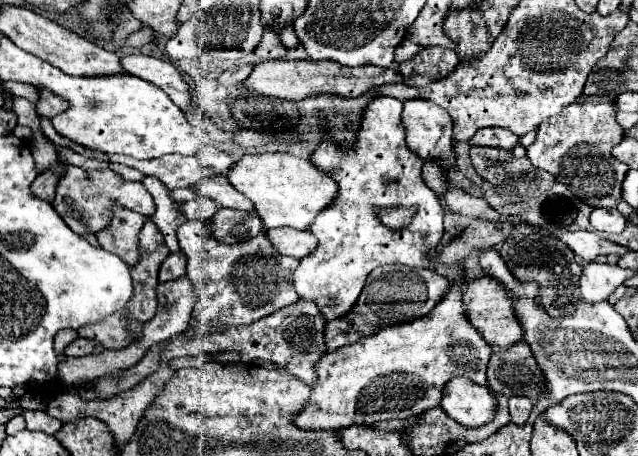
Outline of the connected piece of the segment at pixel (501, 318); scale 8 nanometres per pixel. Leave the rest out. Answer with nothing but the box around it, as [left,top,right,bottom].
[464,276,522,348]

